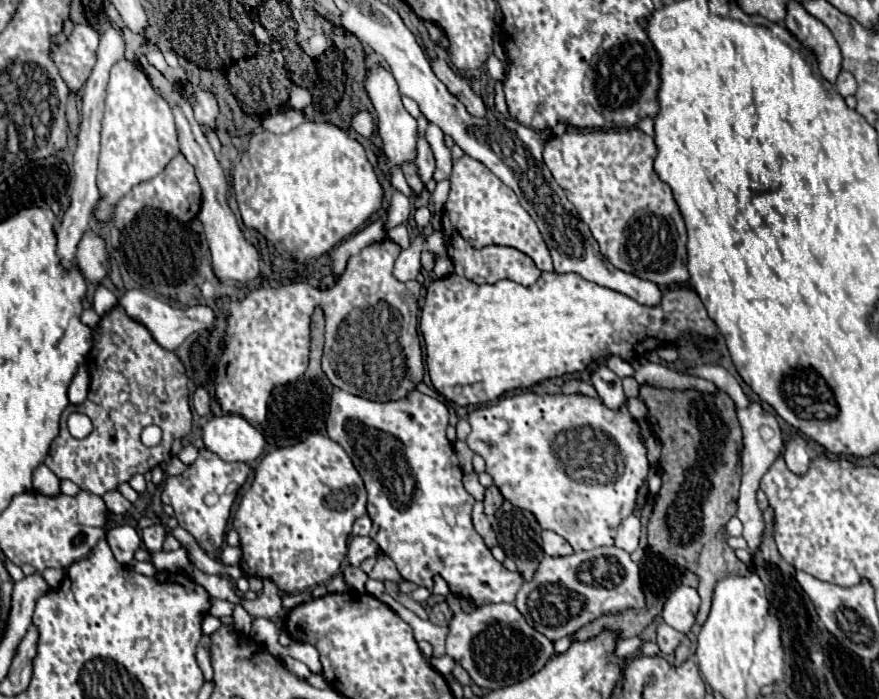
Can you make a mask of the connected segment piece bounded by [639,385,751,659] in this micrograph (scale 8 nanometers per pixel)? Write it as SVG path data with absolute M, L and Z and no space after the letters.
M641 385L639 397L645 401L649 409L649 423L663 445L659 469L663 485L657 493L653 515L649 519L649 549L679 567L693 571L699 579L697 591L701 607L691 633L683 637L683 643L677 649L677 659L687 659L695 655L697 635L707 619L715 581L727 573L751 573L723 539L727 521L737 513L737 507L733 505L733 491L737 497L741 481L743 431L735 413L735 403L723 389L717 393L703 393L697 389L677 391Z

